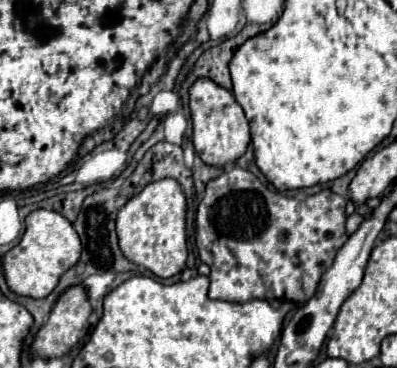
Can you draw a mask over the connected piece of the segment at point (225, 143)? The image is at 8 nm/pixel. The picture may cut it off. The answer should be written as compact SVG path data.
M197 79L189 89L189 109L193 119L193 145L207 165L227 165L245 153L251 141L249 121L231 91L211 79Z

